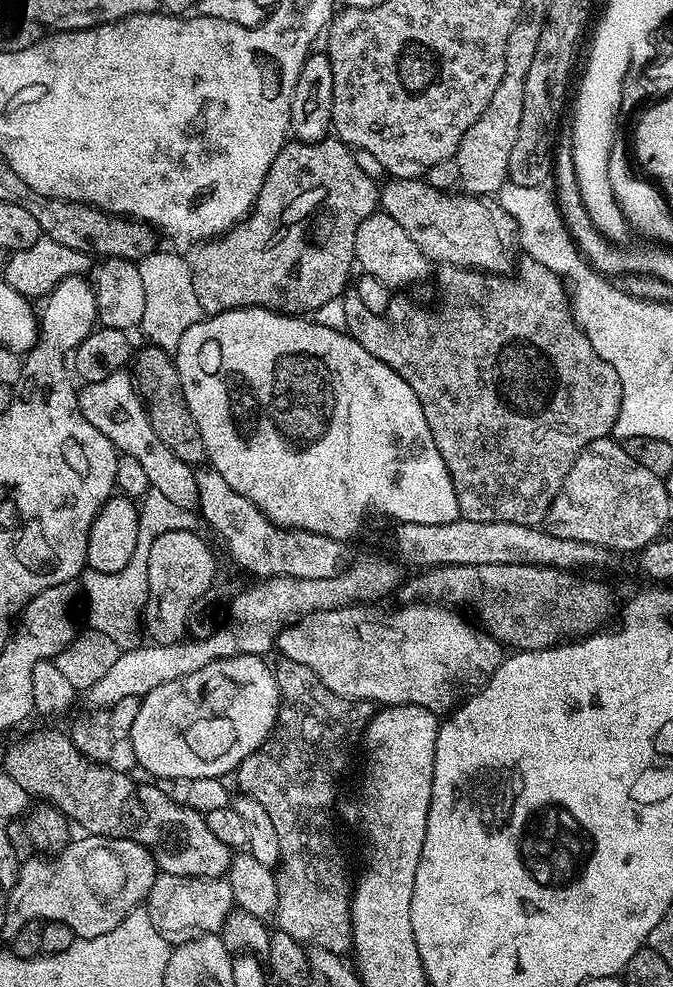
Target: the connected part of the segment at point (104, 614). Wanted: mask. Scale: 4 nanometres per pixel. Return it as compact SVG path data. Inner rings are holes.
M148 498L139 505L140 529L137 548L129 564L117 573L85 571L82 576L82 596L88 599L88 624L97 628L106 638L114 638L121 650L138 648L142 644L142 609L148 600L147 558L154 538L170 530L195 529L198 516L195 511L176 506L161 498Z

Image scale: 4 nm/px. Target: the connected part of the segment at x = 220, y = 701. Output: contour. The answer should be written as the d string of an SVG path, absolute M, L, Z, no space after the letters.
M227 656L221 660L214 660L208 666L202 666L202 670L194 670L194 674L186 674L182 678L178 678L174 682L166 682L162 686L158 686L154 690L150 690L148 694L142 697L138 706L138 714L132 723L132 729L128 732L127 743L132 744L132 756L149 772L152 776L161 776L164 780L212 780L215 776L224 776L235 773L240 764L254 750L258 750L258 746L262 746L272 727L276 724L276 715L278 714L278 706L280 705L280 691L276 685L276 673L273 665L267 664L267 659L258 656Z

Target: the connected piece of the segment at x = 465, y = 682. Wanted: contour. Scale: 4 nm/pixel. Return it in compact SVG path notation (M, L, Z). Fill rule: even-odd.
M410 602L401 603L399 608L378 607L382 606L349 606L337 608L334 612L311 612L281 629L275 647L278 652L280 648L279 655L283 659L310 666L310 670L318 674L320 681L342 698L353 702L371 702L376 706L413 704L429 708L437 714L455 709L469 696L480 691L505 658L505 645L495 640L489 632L486 632L489 640L470 642L472 650L476 652L466 658L466 642L462 640L464 626L450 626L444 622L444 618L438 620L438 624L424 622L424 602L420 602L420 610L418 602L416 610L410 610ZM452 634L458 634L458 642L450 642L454 638Z

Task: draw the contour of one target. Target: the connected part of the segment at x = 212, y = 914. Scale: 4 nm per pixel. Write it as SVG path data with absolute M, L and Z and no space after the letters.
M157 875L152 889L146 897L146 911L148 917L154 922L156 929L164 936L169 937L173 945L184 944L189 938L201 934L216 934L224 927L228 913L232 911L234 901L232 889L229 888L227 879L203 880L189 876Z

